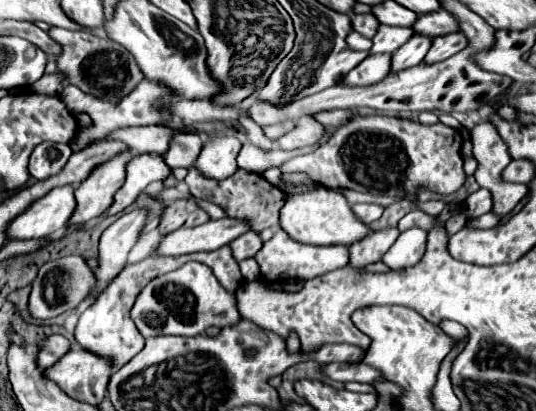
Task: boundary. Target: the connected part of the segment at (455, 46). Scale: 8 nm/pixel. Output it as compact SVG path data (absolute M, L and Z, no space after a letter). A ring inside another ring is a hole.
M459 31L459 33L449 33L449 35L441 35L441 37L433 37L433 45L425 57L427 63L435 63L435 61L443 61L455 53L459 53L463 47L467 45L467 37Z

